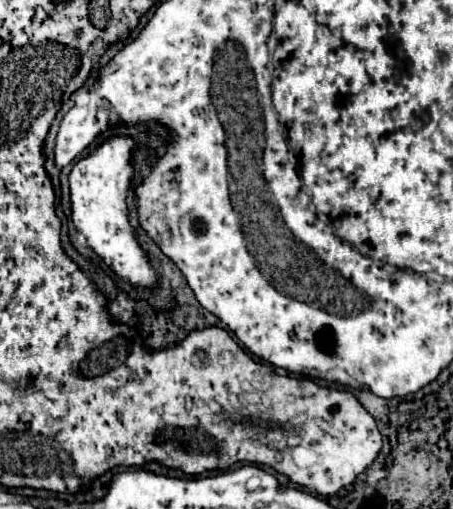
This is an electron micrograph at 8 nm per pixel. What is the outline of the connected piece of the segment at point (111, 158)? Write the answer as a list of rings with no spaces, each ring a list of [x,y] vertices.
[[[111,137],[103,143],[95,155],[81,159],[71,175],[71,211],[75,227],[87,237],[91,249],[123,279],[127,279],[135,287],[153,287],[157,283],[157,275],[149,265],[149,259],[137,239],[133,237],[133,229],[129,225],[125,197],[129,191],[133,167],[129,165],[133,139],[131,137]]]

